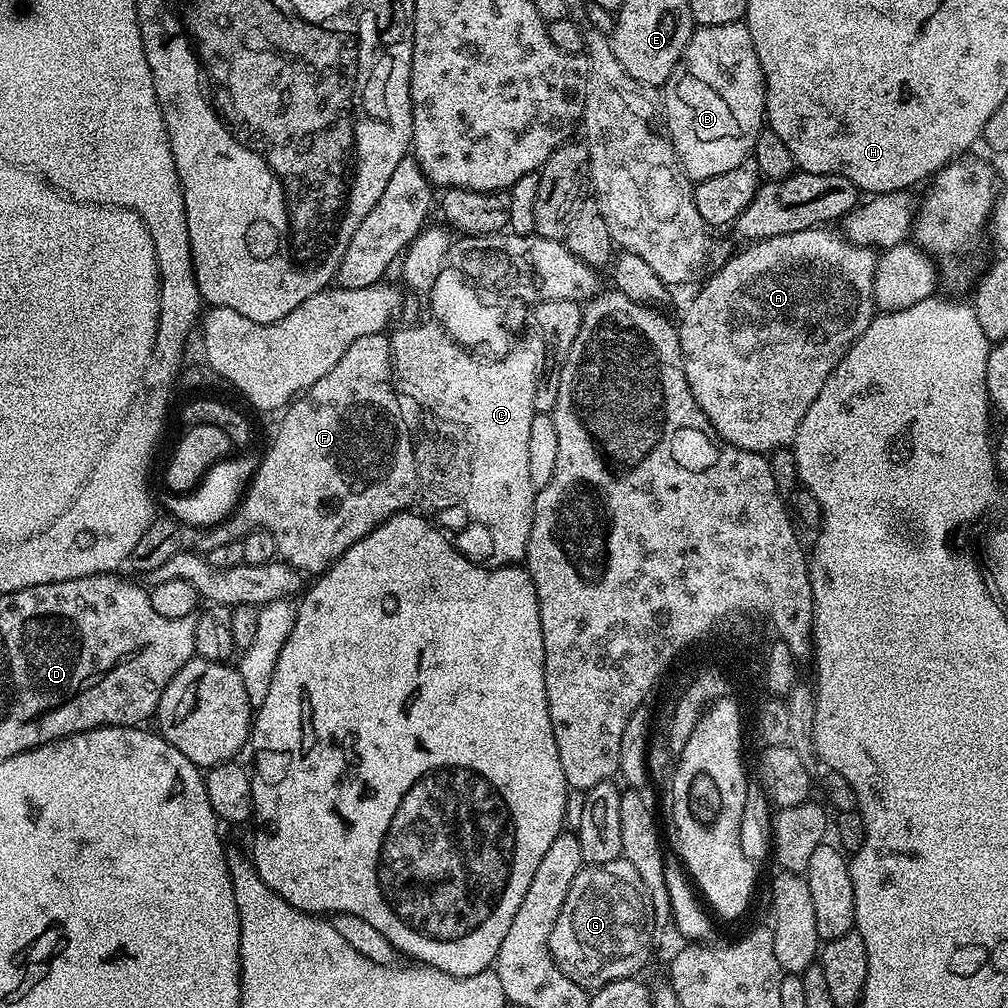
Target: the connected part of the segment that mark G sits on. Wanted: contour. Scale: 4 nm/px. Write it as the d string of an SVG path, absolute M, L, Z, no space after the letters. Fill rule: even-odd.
M621 858L605 864L589 864L580 869L580 873L576 875L574 882L570 882L570 894L566 894L566 902L562 902L562 914L558 914L558 922L554 922L554 930L550 934L550 950L554 962L560 967L562 974L566 974L586 990L595 990L615 980L635 977L639 973L636 971L647 962L648 955L652 952L652 932L655 933L656 931L657 926L652 917L652 899L648 897L646 886L642 886L642 877L638 875L638 870L634 870L634 866L630 866L630 862Z

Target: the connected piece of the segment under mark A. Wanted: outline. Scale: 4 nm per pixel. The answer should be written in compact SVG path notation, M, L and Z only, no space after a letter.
M828 226L807 228L781 236L771 236L765 240L757 240L744 246L737 256L732 256L704 285L700 293L688 304L684 317L678 320L680 334L680 353L684 359L686 382L694 394L700 409L710 418L717 437L728 444L747 452L771 454L777 448L788 448L795 441L796 431L806 418L806 410L818 398L818 390L826 382L826 378L838 366L838 362L850 350L850 346L870 326L876 303L874 302L874 270L876 269L877 253L870 248L863 248L844 239L839 231L831 232Z

